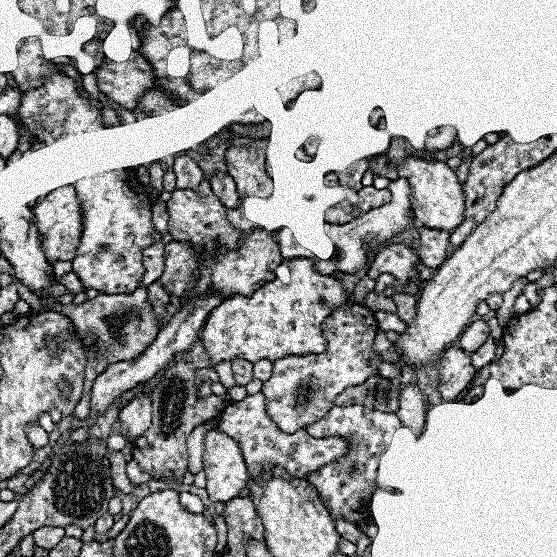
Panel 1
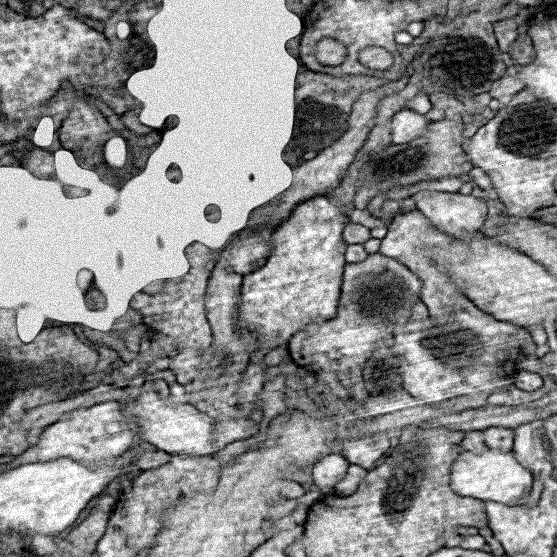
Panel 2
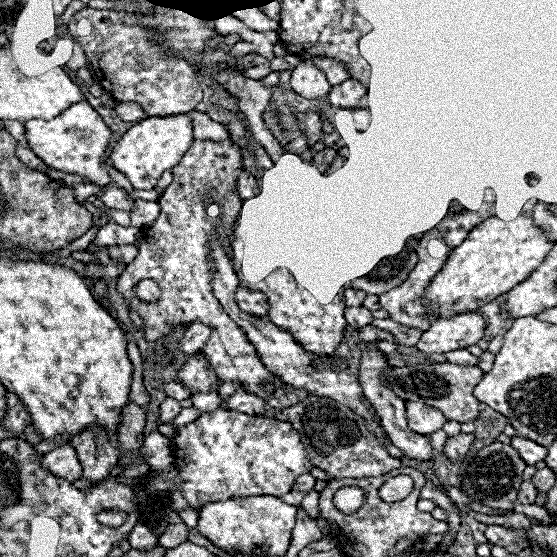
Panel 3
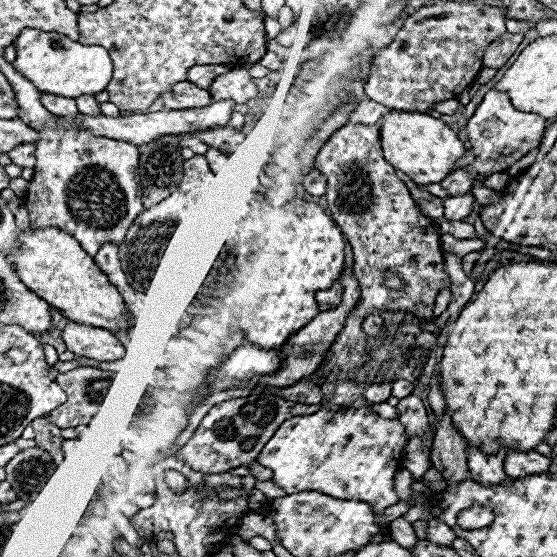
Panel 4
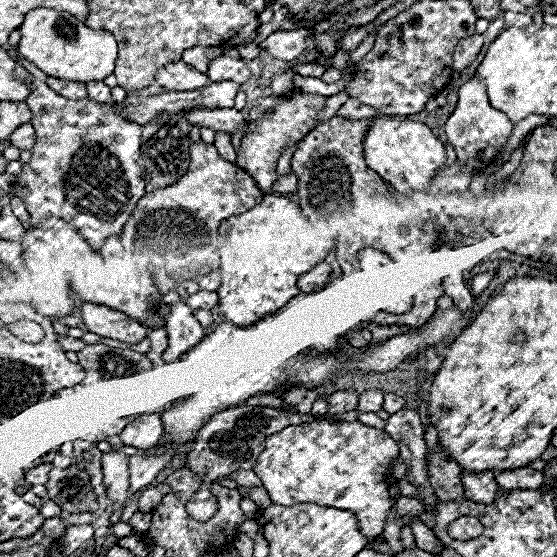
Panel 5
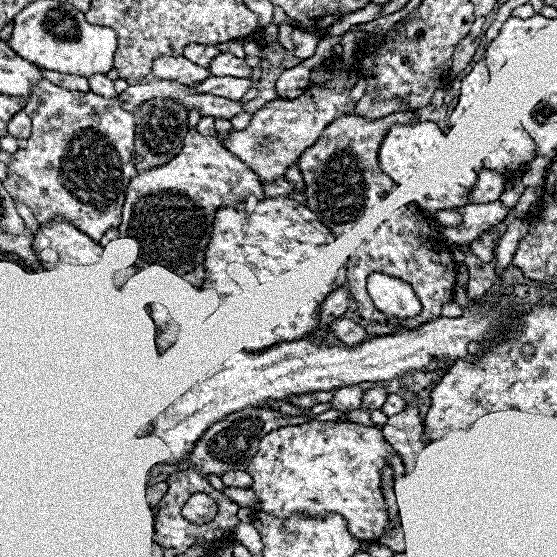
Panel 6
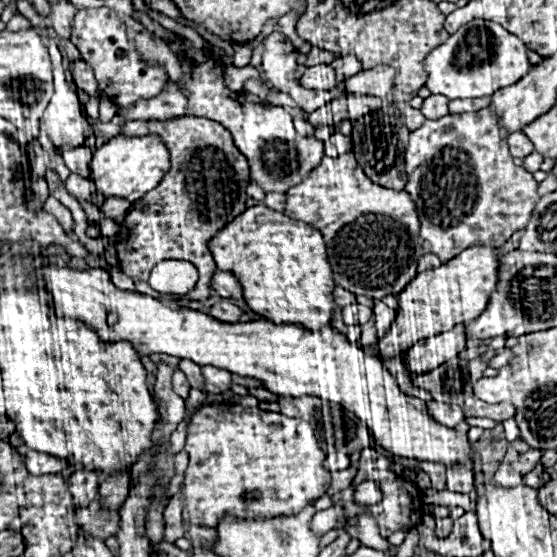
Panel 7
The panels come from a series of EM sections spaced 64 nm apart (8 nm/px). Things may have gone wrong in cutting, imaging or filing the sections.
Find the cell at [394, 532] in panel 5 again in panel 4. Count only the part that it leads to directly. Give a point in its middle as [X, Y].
[402, 533]

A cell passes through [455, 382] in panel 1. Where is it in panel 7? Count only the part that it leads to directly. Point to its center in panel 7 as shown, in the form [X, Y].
[378, 82]

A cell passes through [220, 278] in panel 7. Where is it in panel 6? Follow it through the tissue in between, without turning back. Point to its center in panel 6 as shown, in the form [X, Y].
[334, 307]

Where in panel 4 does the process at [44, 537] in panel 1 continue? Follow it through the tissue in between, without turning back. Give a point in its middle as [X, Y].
[6, 495]

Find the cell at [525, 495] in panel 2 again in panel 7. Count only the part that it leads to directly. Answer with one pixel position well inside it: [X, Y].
[479, 59]

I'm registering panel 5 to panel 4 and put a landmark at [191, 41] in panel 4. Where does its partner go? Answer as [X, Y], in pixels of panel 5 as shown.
[189, 24]

